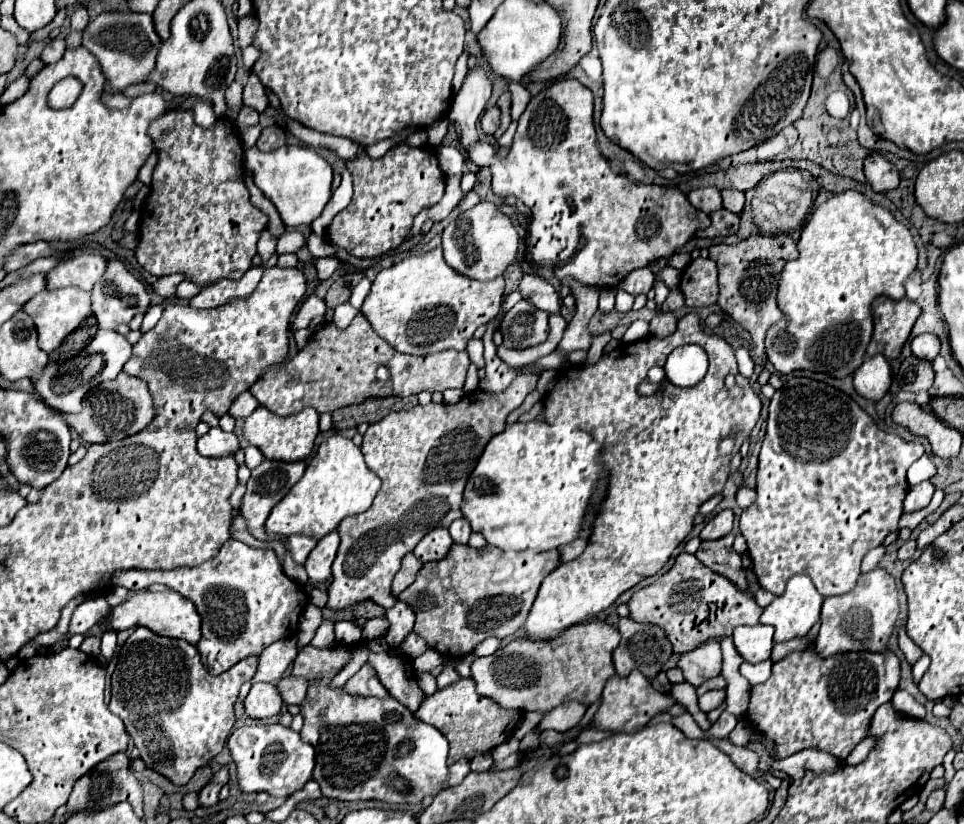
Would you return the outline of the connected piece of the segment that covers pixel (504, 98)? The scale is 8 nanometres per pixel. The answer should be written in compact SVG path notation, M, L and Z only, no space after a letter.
M506 90L500 98L498 98L498 108L501 111L501 121L498 130L494 133L494 138L497 140L510 126L510 104L512 104L512 94L510 90Z

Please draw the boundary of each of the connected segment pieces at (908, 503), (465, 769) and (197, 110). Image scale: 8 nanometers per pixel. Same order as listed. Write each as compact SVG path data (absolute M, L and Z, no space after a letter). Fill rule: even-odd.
M920 482L916 486L910 486L908 496L904 500L904 512L916 512L920 508L926 508L932 500L934 486L930 482Z
M462 758L456 764L450 766L450 786L456 786L464 780L464 776L470 772L470 760Z
M200 100L192 106L192 114L194 114L194 122L202 128L214 128L214 124L218 120L210 102L204 102L204 100Z

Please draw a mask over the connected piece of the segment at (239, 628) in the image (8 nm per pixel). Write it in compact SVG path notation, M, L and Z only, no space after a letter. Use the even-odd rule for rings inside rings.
M228 540L216 558L212 558L200 566L178 568L178 570L170 570L170 572L166 572L166 570L164 572L162 570L124 570L124 572L114 574L116 586L124 586L124 588L136 590L136 592L146 590L154 582L160 582L160 584L180 592L182 596L190 598L196 604L196 608L202 616L202 640L198 642L198 652L202 656L202 664L212 675L222 674L248 656L260 656L266 646L274 644L276 640L288 638L290 632L298 632L298 616L308 606L308 594L302 590L302 586L298 586L294 580L290 580L282 572L274 550L250 548L238 540Z

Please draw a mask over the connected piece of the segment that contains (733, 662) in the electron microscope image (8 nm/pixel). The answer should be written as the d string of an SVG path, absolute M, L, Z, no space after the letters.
M724 638L720 644L724 656L720 676L726 680L726 710L740 718L748 708L748 690L750 690L750 684L738 672L738 666L744 662L744 658L738 654L732 638Z

